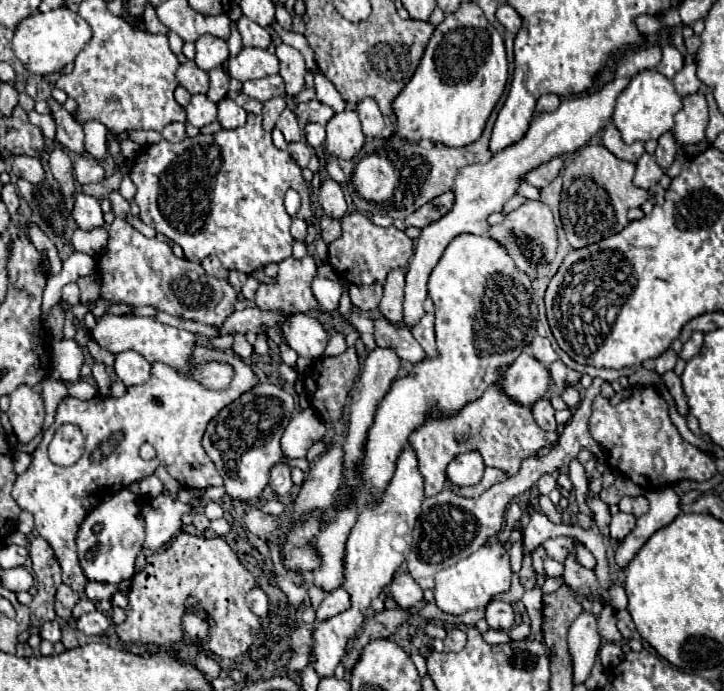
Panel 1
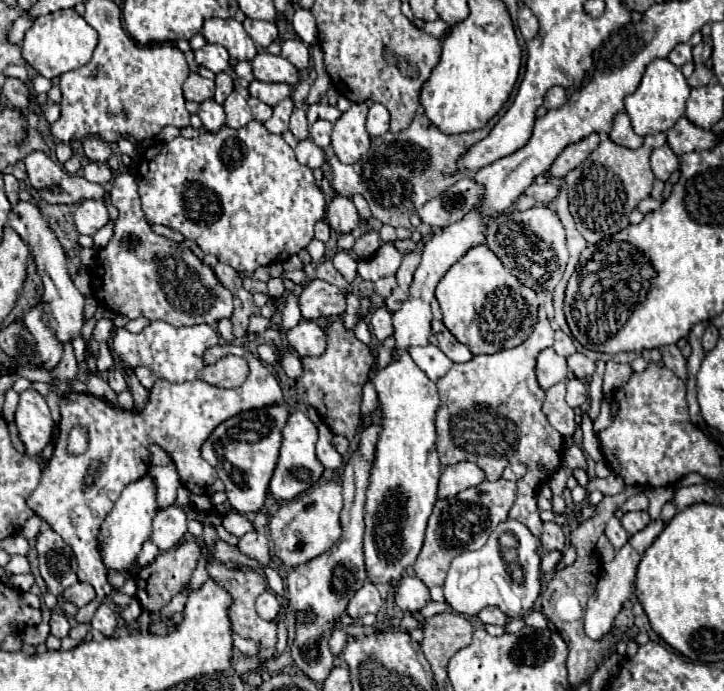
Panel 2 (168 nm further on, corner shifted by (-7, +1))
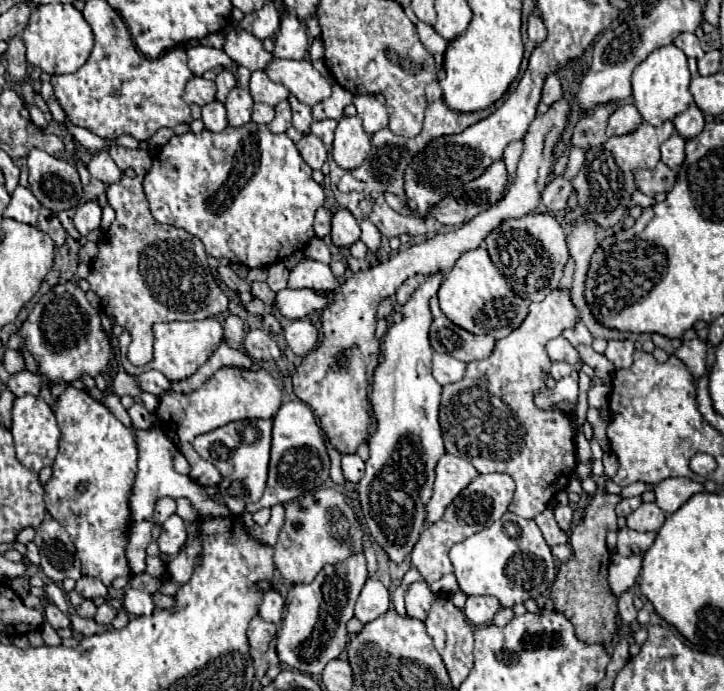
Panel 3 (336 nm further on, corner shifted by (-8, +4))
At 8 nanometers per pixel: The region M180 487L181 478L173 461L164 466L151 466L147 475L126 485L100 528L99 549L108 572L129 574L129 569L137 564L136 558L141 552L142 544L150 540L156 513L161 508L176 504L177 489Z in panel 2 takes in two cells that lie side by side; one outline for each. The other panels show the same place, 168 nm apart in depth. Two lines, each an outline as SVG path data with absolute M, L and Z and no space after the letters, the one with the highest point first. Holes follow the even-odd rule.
M173 461L164 466L151 466L150 472L155 479L155 486L157 486L159 508L175 505L177 489L181 487L181 478Z
M150 471L144 477L126 485L100 528L99 549L108 572L118 571L129 574L129 569L137 564L136 558L141 552L142 544L148 539L150 540L153 519L159 509L157 486L155 486L155 479Z

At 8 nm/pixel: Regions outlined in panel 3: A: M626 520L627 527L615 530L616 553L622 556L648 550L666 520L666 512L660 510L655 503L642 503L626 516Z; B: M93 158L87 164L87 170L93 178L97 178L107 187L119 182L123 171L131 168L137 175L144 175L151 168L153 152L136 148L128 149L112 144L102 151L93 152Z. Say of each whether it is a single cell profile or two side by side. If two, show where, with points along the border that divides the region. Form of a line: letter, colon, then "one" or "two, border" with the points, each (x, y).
A: two, border (626, 527), (637, 531), (651, 530), (656, 532)
B: two, border (106, 149), (106, 153), (122, 171)

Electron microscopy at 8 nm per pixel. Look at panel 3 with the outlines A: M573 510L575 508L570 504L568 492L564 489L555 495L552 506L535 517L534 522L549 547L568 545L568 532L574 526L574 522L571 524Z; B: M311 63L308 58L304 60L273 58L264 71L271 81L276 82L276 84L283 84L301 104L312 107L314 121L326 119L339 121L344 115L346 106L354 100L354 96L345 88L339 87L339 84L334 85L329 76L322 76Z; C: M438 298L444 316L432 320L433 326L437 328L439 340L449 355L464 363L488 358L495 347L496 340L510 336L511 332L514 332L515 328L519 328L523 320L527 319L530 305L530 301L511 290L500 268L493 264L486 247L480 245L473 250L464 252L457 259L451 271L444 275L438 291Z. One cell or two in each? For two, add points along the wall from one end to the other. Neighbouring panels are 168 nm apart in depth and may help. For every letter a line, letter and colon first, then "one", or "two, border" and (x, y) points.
A: two, border (552, 506), (556, 524), (567, 533)
B: two, border (334, 85), (332, 91), (325, 99), (311, 106)
C: two, border (444, 316), (471, 333), (490, 335), (495, 340)

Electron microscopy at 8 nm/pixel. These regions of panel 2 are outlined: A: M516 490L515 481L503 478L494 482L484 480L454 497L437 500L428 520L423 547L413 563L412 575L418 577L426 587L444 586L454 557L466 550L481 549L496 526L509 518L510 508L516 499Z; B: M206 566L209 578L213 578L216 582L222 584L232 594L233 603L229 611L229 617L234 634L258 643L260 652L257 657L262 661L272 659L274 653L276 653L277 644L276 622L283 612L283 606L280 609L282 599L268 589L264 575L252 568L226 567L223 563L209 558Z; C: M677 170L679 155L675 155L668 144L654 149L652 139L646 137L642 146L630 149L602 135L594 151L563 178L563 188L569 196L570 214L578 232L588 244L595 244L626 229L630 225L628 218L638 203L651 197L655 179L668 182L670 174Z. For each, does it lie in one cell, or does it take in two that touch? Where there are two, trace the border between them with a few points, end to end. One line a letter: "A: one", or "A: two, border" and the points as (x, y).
A: one
B: two, border (267, 589), (255, 599), (254, 607), (255, 611), (262, 618), (275, 622)
C: two, border (653, 148), (650, 154), (650, 167), (655, 178)

